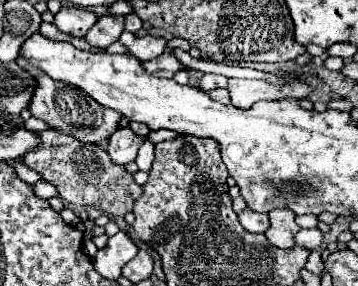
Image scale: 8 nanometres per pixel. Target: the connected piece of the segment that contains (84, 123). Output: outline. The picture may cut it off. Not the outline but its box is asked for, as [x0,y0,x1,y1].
[16,53,122,143]

